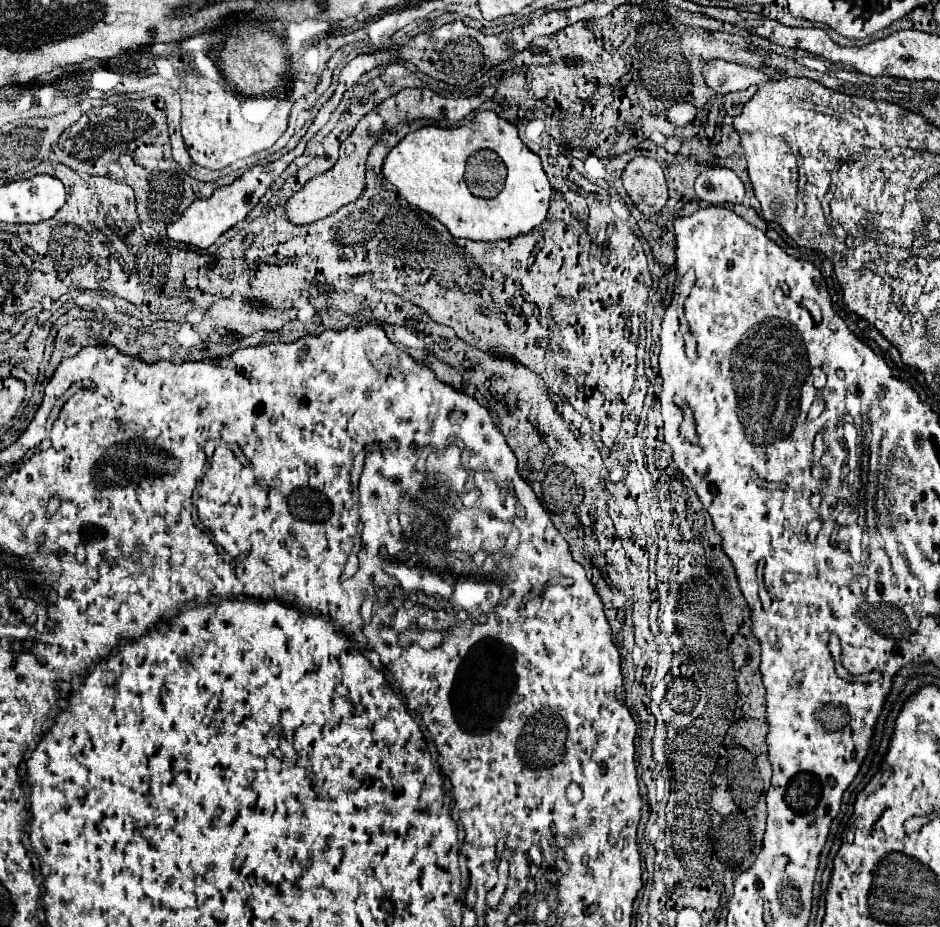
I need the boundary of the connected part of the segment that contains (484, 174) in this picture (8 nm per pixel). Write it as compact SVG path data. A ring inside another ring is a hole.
M482 111L472 119L472 127L422 127L408 133L396 143L382 167L382 175L410 203L438 219L456 237L464 235L474 241L498 241L532 231L546 219L550 201L550 183L540 165L540 157L532 153L520 139L514 123L498 117L494 111Z

